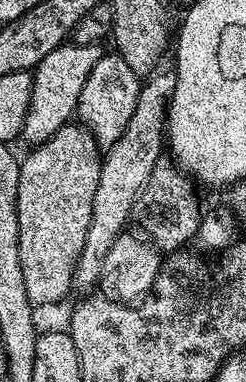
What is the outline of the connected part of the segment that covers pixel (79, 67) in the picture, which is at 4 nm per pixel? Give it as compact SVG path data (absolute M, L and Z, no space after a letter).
M64 44L53 48L53 52L49 52L49 56L39 62L33 71L35 87L31 93L29 112L25 116L22 141L38 144L49 140L62 126L68 125L76 117L81 88L85 88L85 80L89 80L89 72L93 72L101 56L99 49L98 45Z

